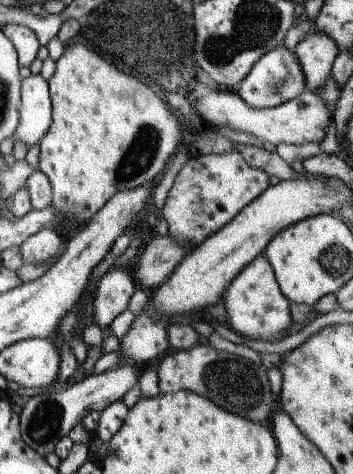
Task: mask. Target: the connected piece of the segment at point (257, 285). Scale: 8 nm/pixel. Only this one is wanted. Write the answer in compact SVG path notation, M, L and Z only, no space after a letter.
M262 254L232 279L221 301L230 330L250 340L280 341L286 337L285 332L292 324L289 302L280 293L272 269Z

